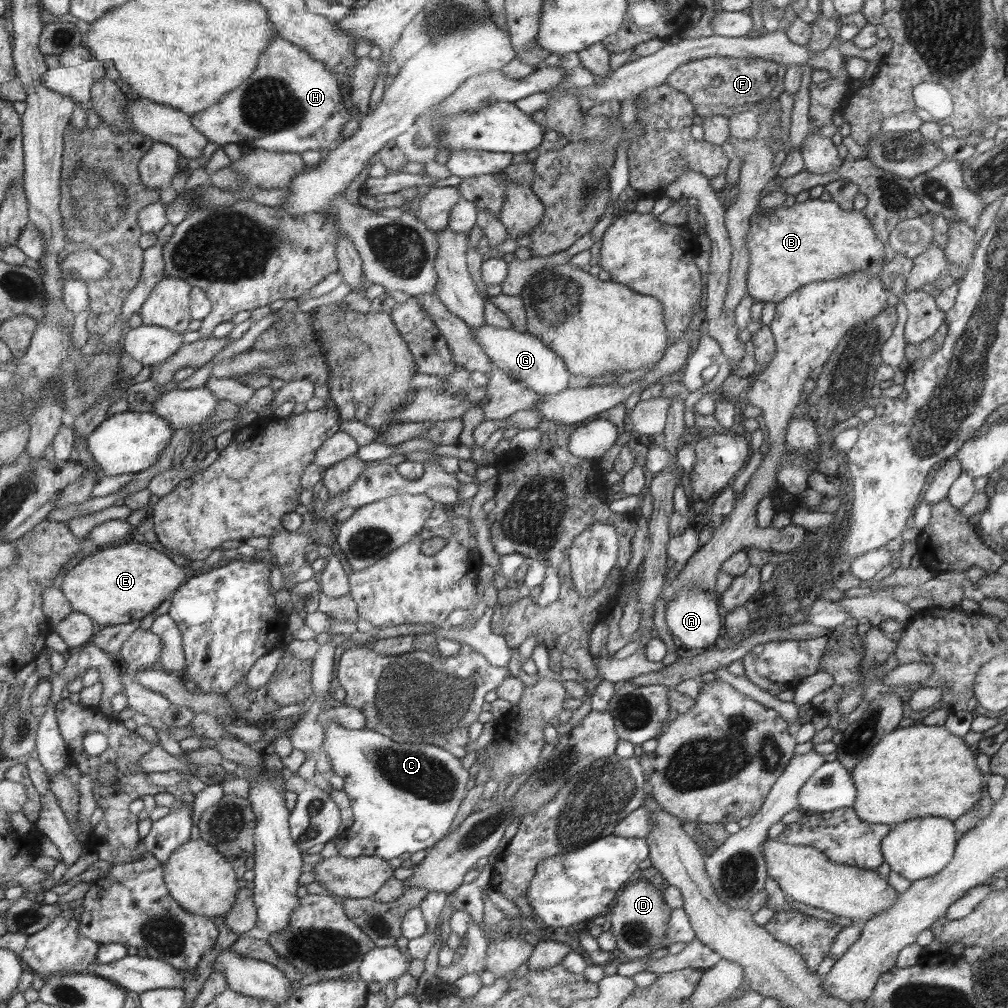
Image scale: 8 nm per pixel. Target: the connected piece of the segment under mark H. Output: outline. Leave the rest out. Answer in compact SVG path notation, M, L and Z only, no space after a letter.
M274 37L269 48L257 66L257 72L223 98L220 103L210 106L202 112L190 115L192 124L208 140L209 144L226 145L240 142L250 149L264 149L270 152L302 154L306 150L319 150L321 155L330 153L332 149L342 145L342 126L352 119L346 106L342 104L344 98L340 94L338 76L330 71L324 61L318 61L309 51L287 39Z

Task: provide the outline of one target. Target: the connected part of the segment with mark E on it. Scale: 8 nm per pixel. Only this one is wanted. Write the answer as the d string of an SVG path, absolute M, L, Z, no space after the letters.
M137 537L99 548L96 554L81 556L74 561L62 574L60 590L67 596L74 612L88 615L96 624L116 626L116 624L130 624L142 620L154 612L166 598L172 596L178 586L186 582L186 574L182 563L174 564L166 554L158 552L158 548L150 548L150 544Z

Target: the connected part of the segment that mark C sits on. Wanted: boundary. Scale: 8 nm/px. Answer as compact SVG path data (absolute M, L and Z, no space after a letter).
M331 722L329 726L325 726L324 739L320 751L323 751L326 753L326 756L330 757L332 770L344 780L344 794L349 795L353 802L353 824L344 830L342 837L338 836L335 841L338 854L346 858L378 856L388 861L392 860L392 858L402 856L402 854L406 854L406 852L414 854L414 852L418 852L418 850L432 849L435 844L438 844L442 838L447 836L448 830L454 821L454 816L456 816L456 812L458 812L458 806L460 806L460 802L462 802L464 796L466 796L468 780L472 780L472 778L468 778L468 772L462 768L460 758L452 752L445 750L444 747L435 746L434 744L420 744L419 742L399 744L377 731L368 729L349 730L338 722Z

